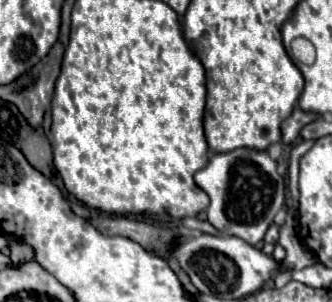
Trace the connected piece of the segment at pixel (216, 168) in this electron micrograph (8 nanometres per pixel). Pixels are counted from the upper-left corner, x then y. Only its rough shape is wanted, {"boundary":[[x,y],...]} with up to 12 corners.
{"boundary":[[237,148],[195,174],[207,220],[255,246],[285,200],[277,162]]}

